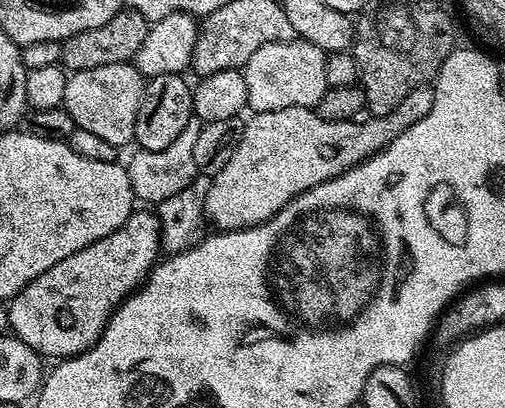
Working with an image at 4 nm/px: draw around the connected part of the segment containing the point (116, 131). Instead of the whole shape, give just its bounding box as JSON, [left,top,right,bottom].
[63,62,145,149]

